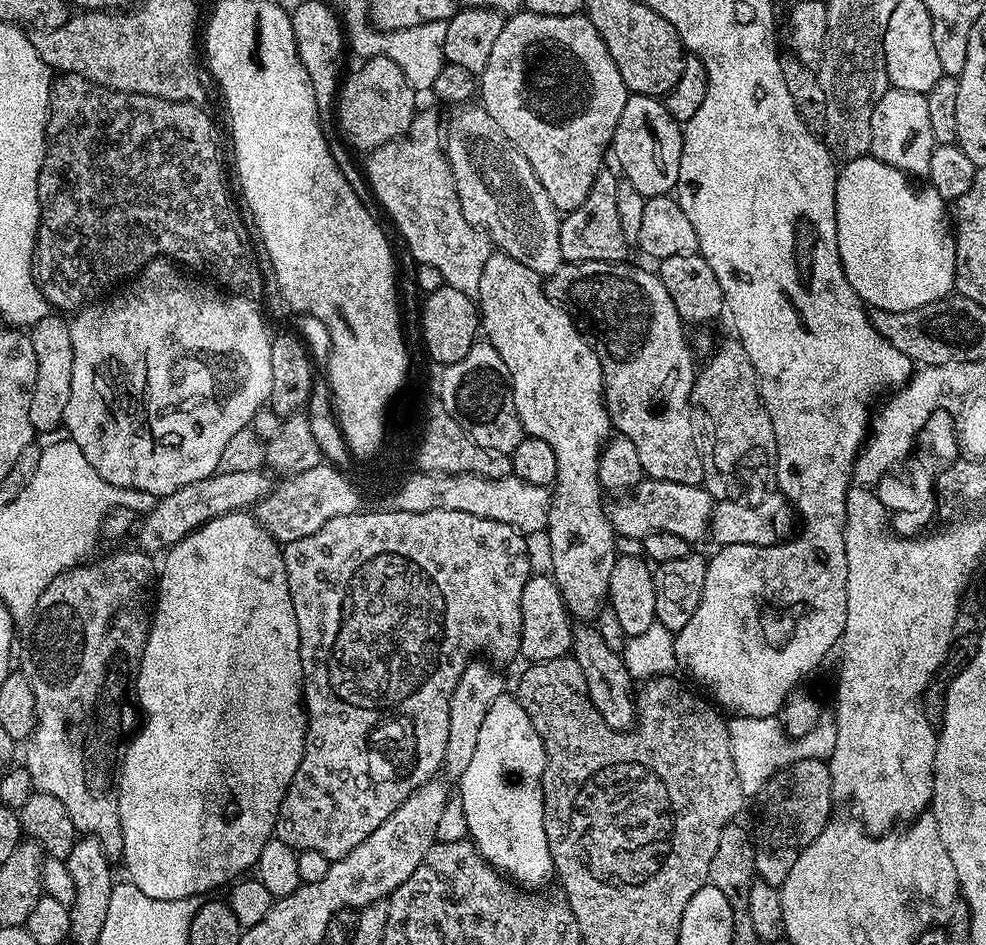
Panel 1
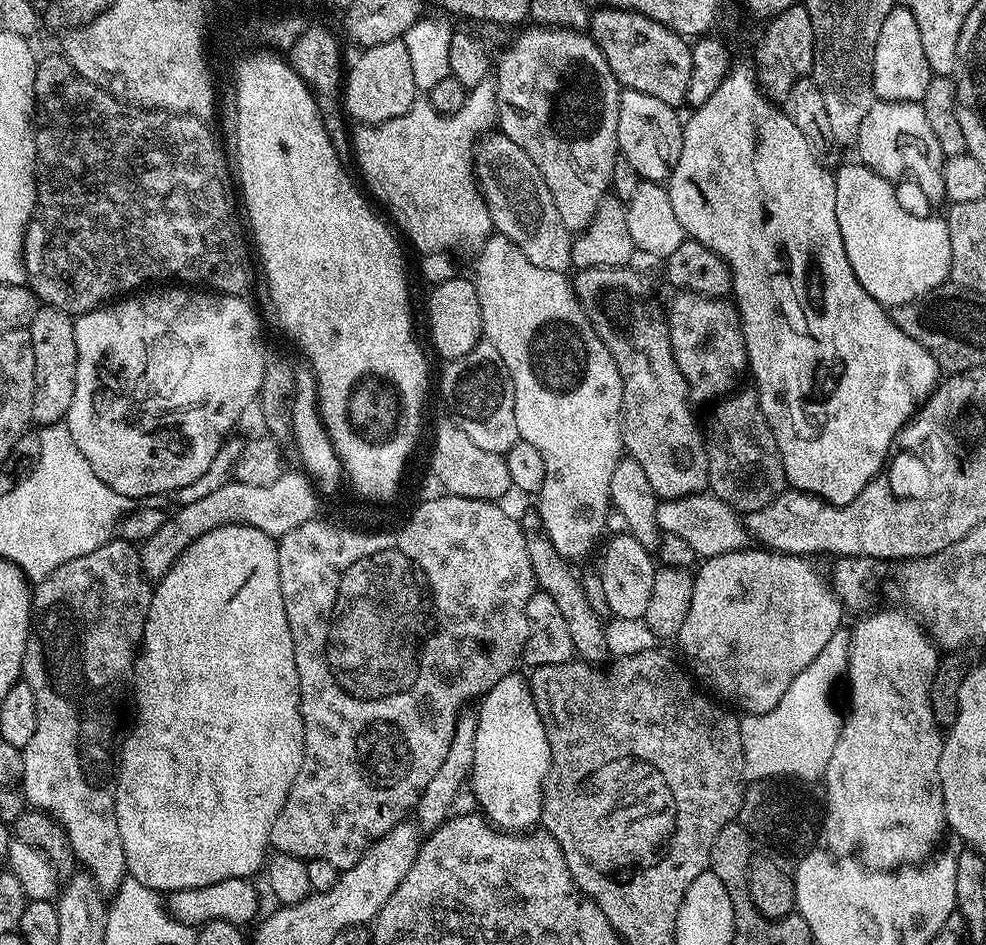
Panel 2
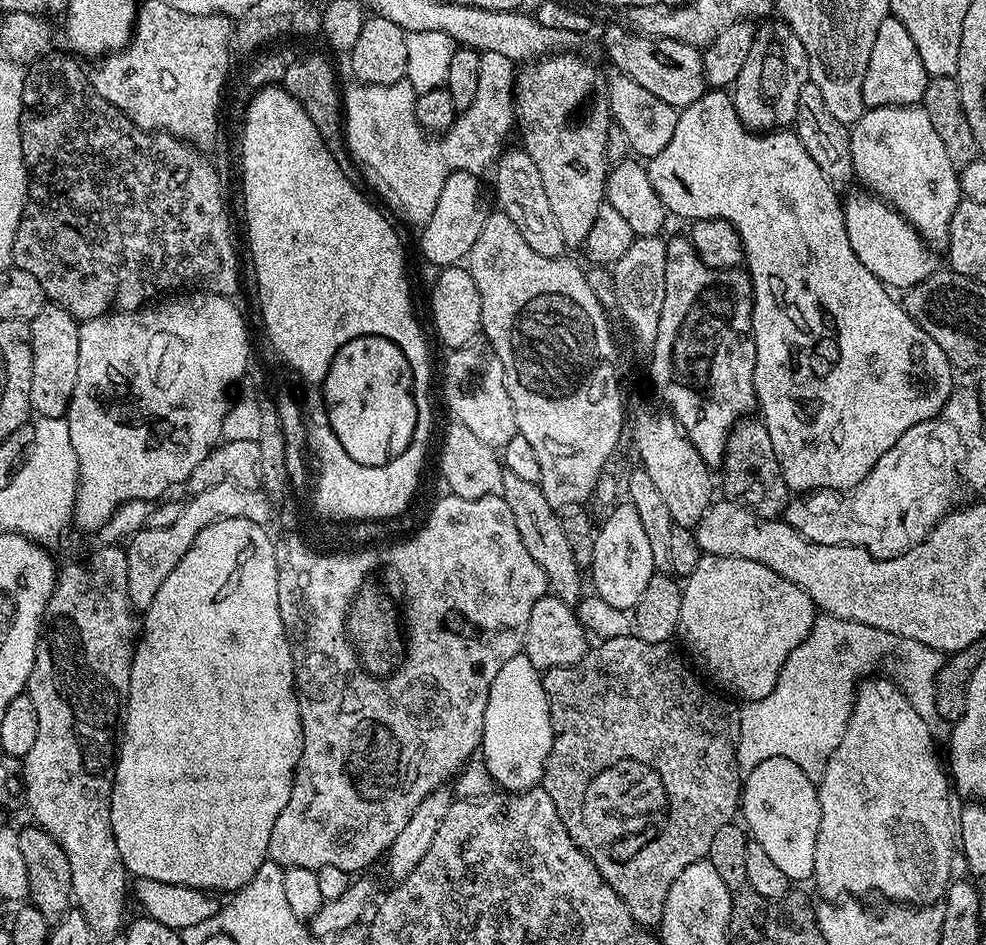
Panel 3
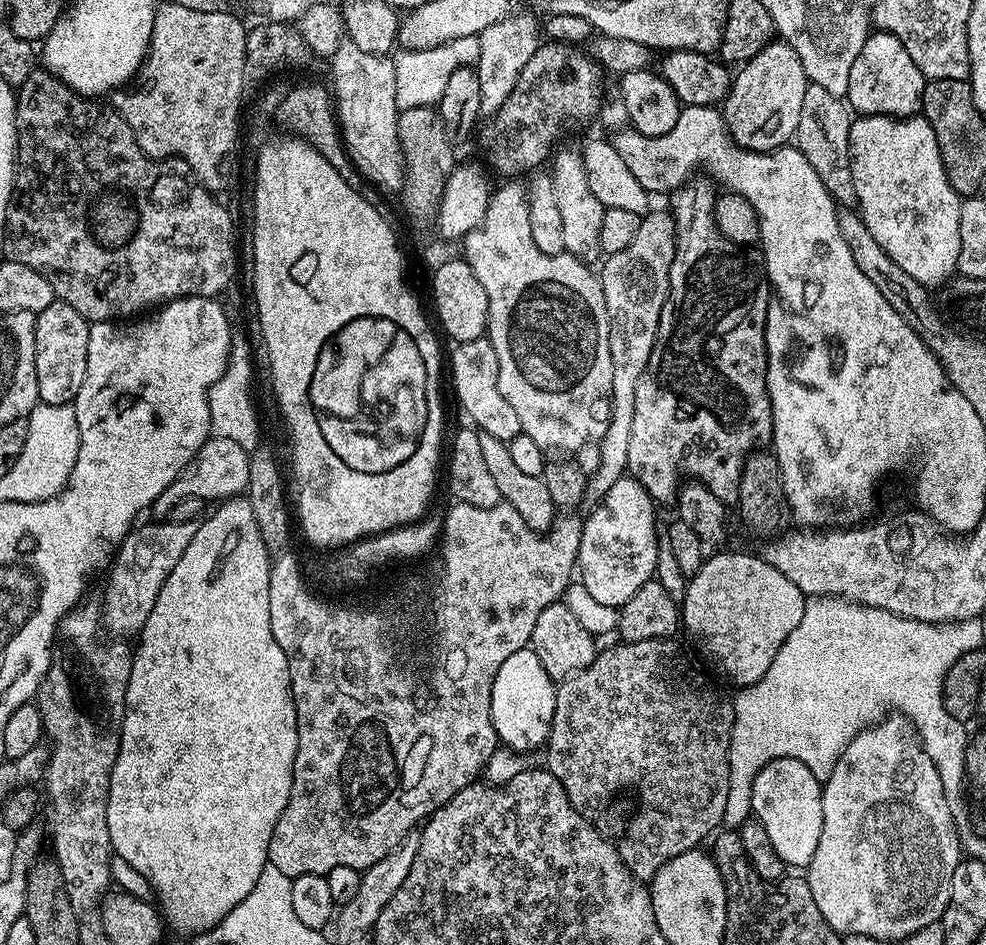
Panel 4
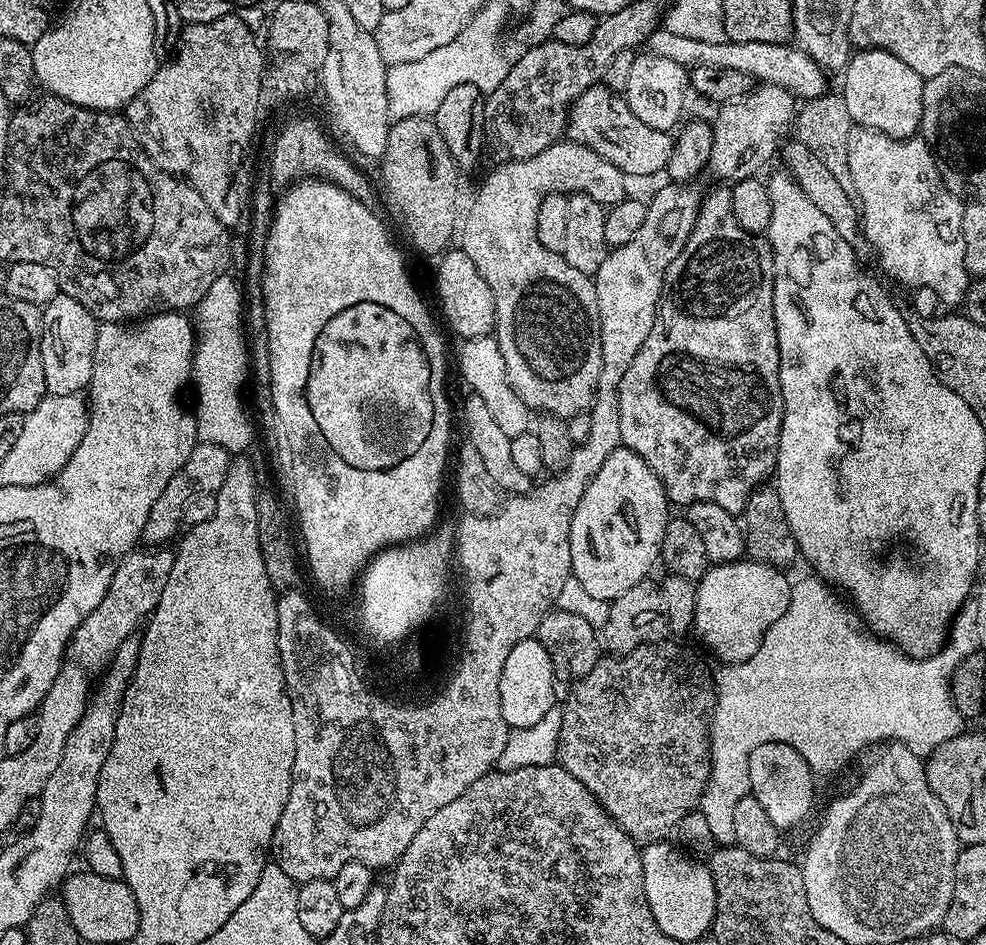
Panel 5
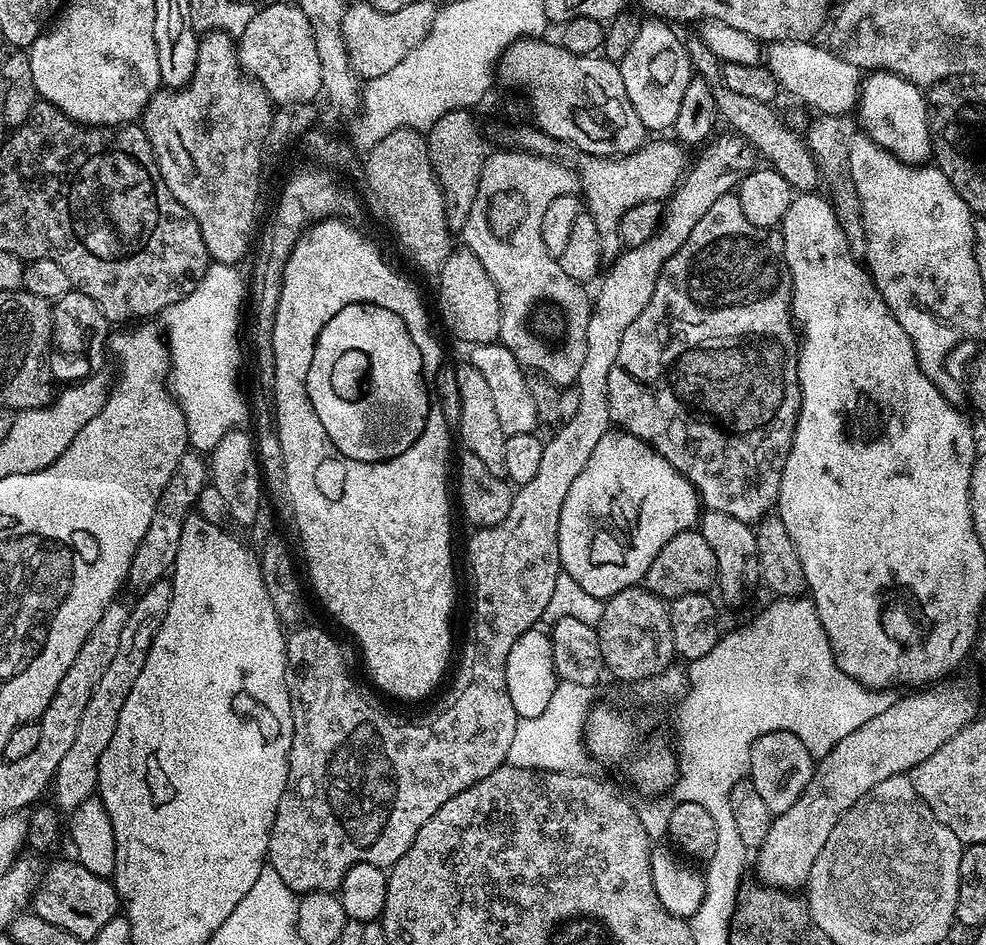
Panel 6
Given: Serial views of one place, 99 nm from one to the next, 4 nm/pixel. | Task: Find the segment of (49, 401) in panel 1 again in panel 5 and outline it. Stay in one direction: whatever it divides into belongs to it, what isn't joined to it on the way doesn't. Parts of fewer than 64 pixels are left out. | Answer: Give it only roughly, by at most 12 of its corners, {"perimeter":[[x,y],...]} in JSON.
{"perimeter":[[74,298],[43,305],[47,395],[85,391],[98,321]]}

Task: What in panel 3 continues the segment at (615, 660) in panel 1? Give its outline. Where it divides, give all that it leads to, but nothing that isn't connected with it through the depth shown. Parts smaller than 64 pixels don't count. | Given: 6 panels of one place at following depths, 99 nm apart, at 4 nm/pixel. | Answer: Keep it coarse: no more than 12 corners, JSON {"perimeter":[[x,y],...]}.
{"perimeter":[[505,471],[502,490],[530,558],[562,602],[582,570],[539,484]]}

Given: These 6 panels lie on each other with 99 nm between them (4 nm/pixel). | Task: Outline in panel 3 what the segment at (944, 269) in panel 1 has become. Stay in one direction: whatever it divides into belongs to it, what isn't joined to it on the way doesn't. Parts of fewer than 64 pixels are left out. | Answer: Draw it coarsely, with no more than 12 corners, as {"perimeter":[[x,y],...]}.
{"perimeter":[[843,201],[858,262],[892,290],[931,276],[934,252],[888,201]]}

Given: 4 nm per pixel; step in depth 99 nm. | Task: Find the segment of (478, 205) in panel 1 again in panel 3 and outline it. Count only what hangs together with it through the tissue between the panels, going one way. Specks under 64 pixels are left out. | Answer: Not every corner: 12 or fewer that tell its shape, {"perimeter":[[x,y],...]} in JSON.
{"perimeter":[[523,150],[495,161],[499,211],[543,256],[564,256],[542,174]]}

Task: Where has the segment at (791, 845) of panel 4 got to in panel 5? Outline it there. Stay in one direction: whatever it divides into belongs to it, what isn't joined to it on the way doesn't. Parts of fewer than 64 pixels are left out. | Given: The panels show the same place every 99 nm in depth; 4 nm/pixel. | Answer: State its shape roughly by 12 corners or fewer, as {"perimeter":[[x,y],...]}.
{"perimeter":[[789,744],[750,754],[750,794],[776,828],[811,814],[817,777]]}

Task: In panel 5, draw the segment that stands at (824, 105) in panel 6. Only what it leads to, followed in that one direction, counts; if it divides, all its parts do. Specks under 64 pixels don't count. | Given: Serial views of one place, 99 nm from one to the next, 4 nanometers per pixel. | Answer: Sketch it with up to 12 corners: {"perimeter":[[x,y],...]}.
{"perimeter":[[654,30],[651,55],[688,70],[742,70],[801,101],[829,91],[825,69],[798,46],[715,44]]}

